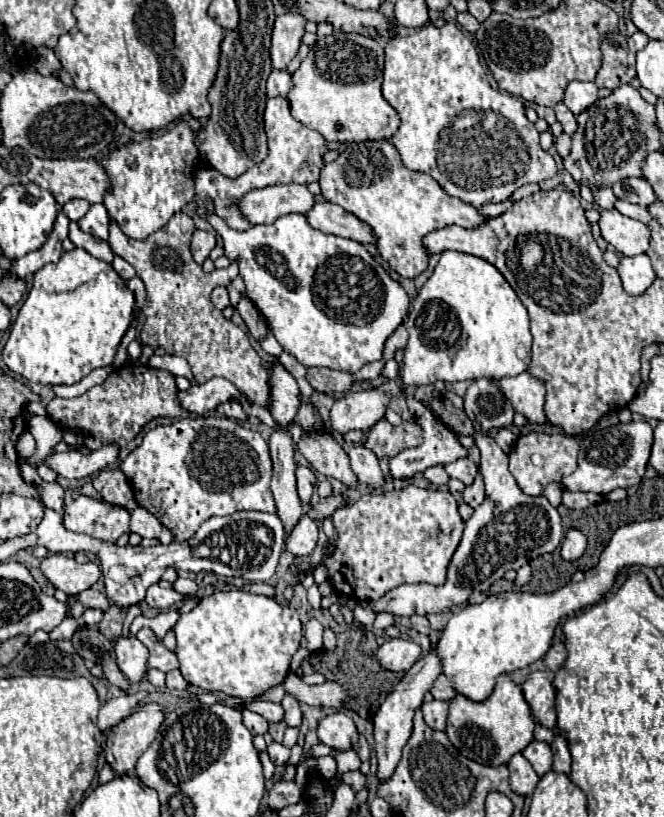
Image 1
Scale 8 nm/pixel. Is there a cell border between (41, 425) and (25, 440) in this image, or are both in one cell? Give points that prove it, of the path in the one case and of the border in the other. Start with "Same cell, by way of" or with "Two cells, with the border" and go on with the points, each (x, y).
Two cells, with the border (19, 457), (30, 459), (34, 455), (34, 452), (36, 451), (35, 440), (33, 439), (30, 430)

